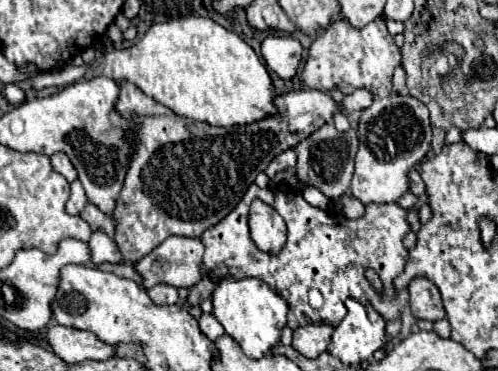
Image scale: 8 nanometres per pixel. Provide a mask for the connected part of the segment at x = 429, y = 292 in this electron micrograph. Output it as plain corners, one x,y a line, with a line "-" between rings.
415,277
407,285
407,291
411,295
411,301
409,301
411,313
417,319
427,319
427,321
445,319
441,293
435,287
435,283
431,283
429,279
423,279
423,277

